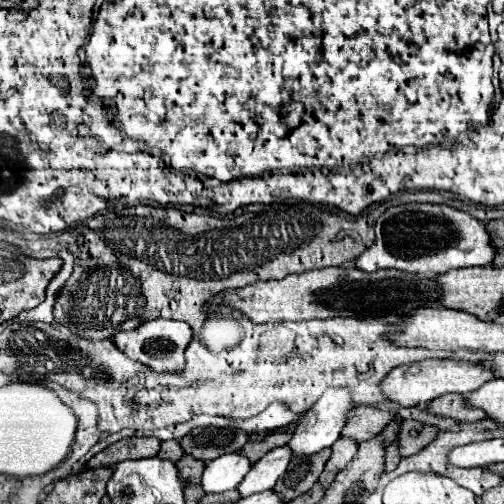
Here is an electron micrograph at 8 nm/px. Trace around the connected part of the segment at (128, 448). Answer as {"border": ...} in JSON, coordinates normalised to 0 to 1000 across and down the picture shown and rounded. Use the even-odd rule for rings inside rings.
{"border":[[[248,869],[248,873],[220,881],[204,897],[196,897],[192,905],[185,905],[169,921],[169,929],[200,929],[200,925],[224,929],[228,921],[236,921],[244,913],[304,909],[315,897],[315,881],[319,877],[312,869]]]}

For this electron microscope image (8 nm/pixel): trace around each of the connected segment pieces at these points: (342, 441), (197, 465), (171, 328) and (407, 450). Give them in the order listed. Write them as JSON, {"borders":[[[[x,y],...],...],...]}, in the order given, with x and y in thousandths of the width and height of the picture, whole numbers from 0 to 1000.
{"borders":[[[[673,869],[661,885],[657,885],[661,901],[653,909],[653,917],[645,921],[641,940],[633,944],[633,960],[641,960],[645,968],[657,964],[657,956],[665,952],[665,944],[685,929],[685,921],[704,905],[708,897],[708,881],[696,869]]],[[[367,901],[347,925],[351,925],[351,933],[355,933],[355,948],[363,948],[363,956],[395,960],[399,940],[403,940],[403,929],[407,929],[407,917],[395,917],[395,913],[387,913],[383,905]]],[[[308,631],[308,635],[280,643],[272,655],[232,659],[224,667],[224,679],[244,702],[252,702],[252,710],[264,710],[280,722],[292,722],[308,738],[327,738],[327,734],[359,738],[367,730],[367,690],[379,679],[379,667],[383,667],[383,659],[379,659],[375,643],[351,639],[351,635]]],[[[800,833],[792,845],[792,897],[796,905],[815,905],[843,889],[851,877],[859,877],[867,865],[867,849],[835,841],[827,833]]]]}

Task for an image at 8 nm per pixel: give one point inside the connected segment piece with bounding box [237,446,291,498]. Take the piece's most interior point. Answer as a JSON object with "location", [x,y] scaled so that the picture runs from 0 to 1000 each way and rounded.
{"location":[524,940]}

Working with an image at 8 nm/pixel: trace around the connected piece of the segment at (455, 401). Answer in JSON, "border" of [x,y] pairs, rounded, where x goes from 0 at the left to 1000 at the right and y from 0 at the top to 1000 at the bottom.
{"border":[[[883,782],[883,786],[851,798],[847,817],[863,821],[863,825],[891,825],[911,837],[942,837],[942,833],[962,829],[958,813],[919,806],[919,798],[915,798],[919,790],[923,786],[915,786],[915,782]]]}

